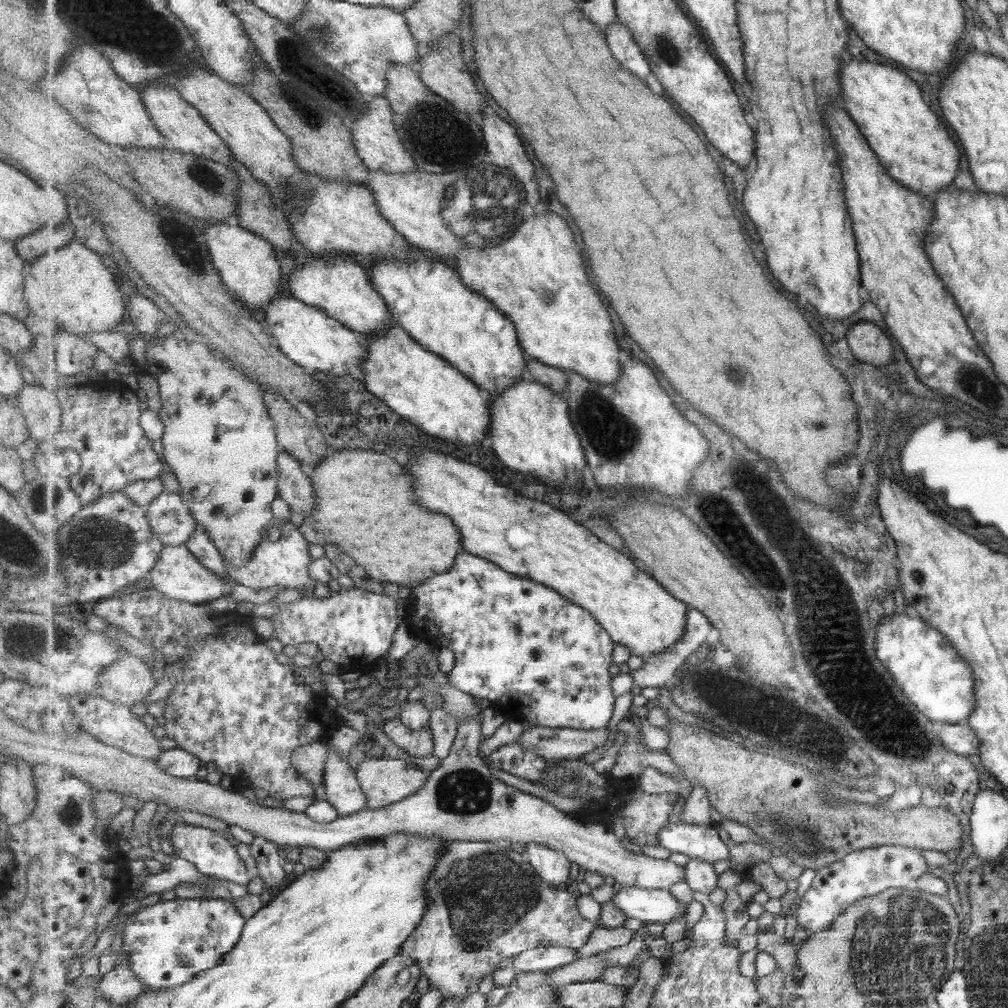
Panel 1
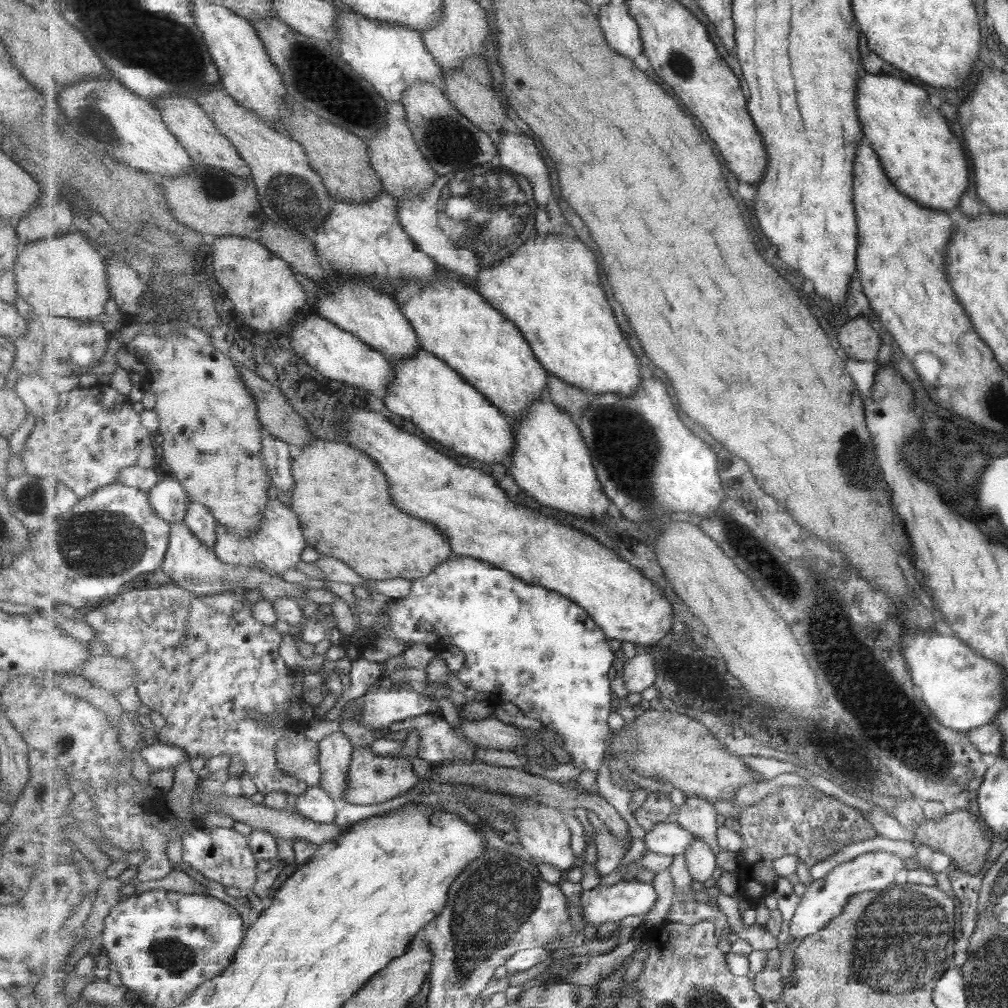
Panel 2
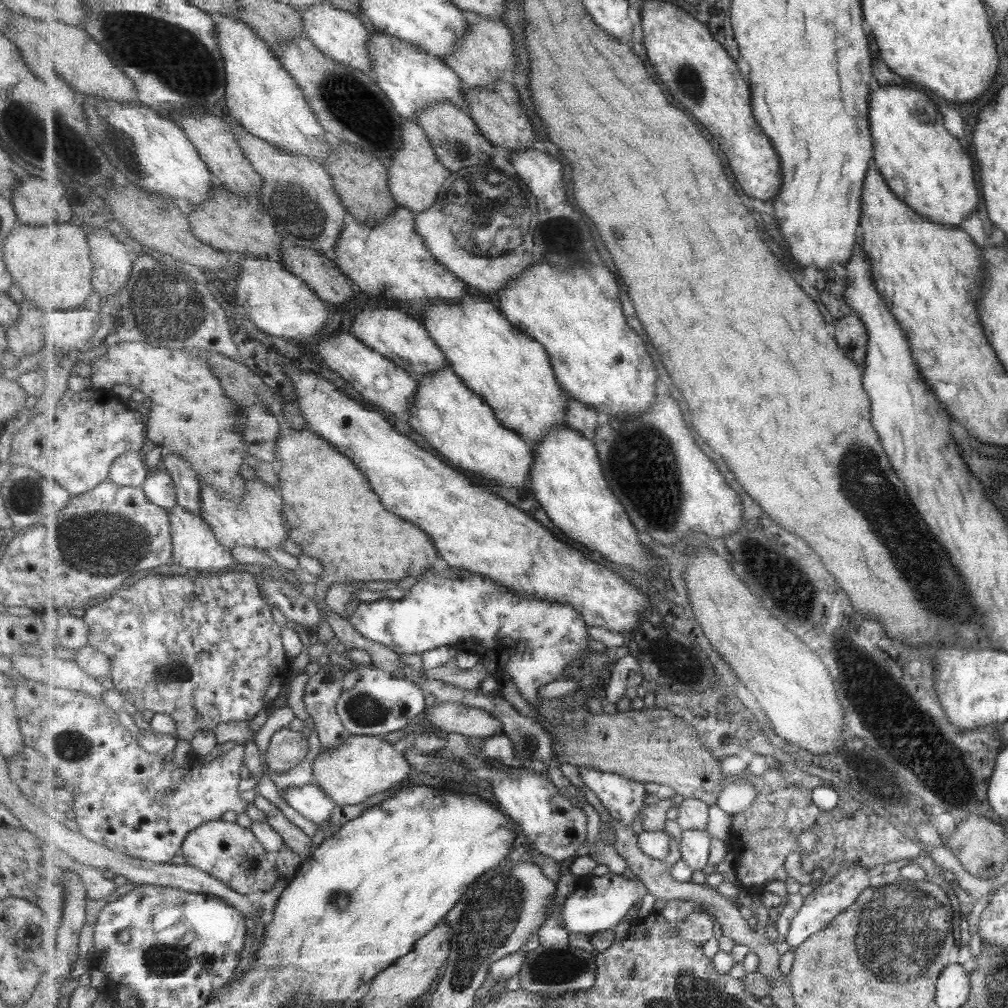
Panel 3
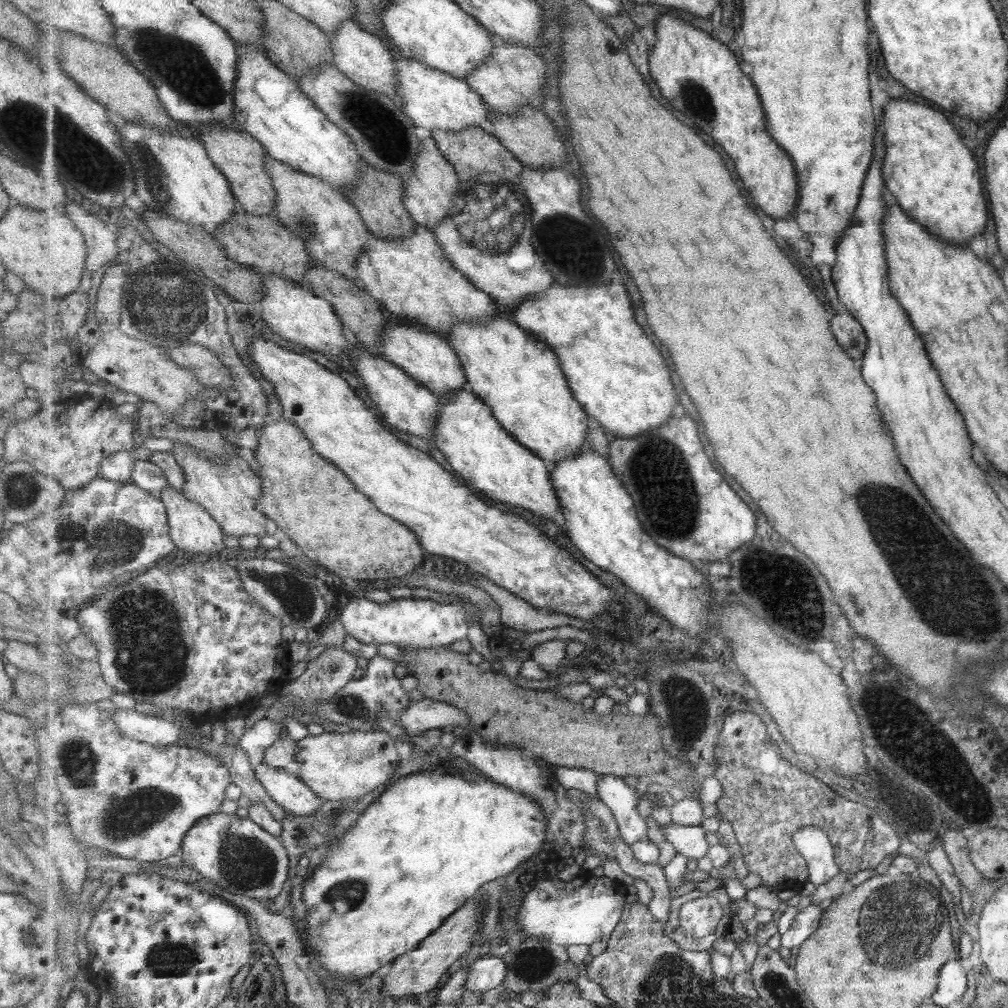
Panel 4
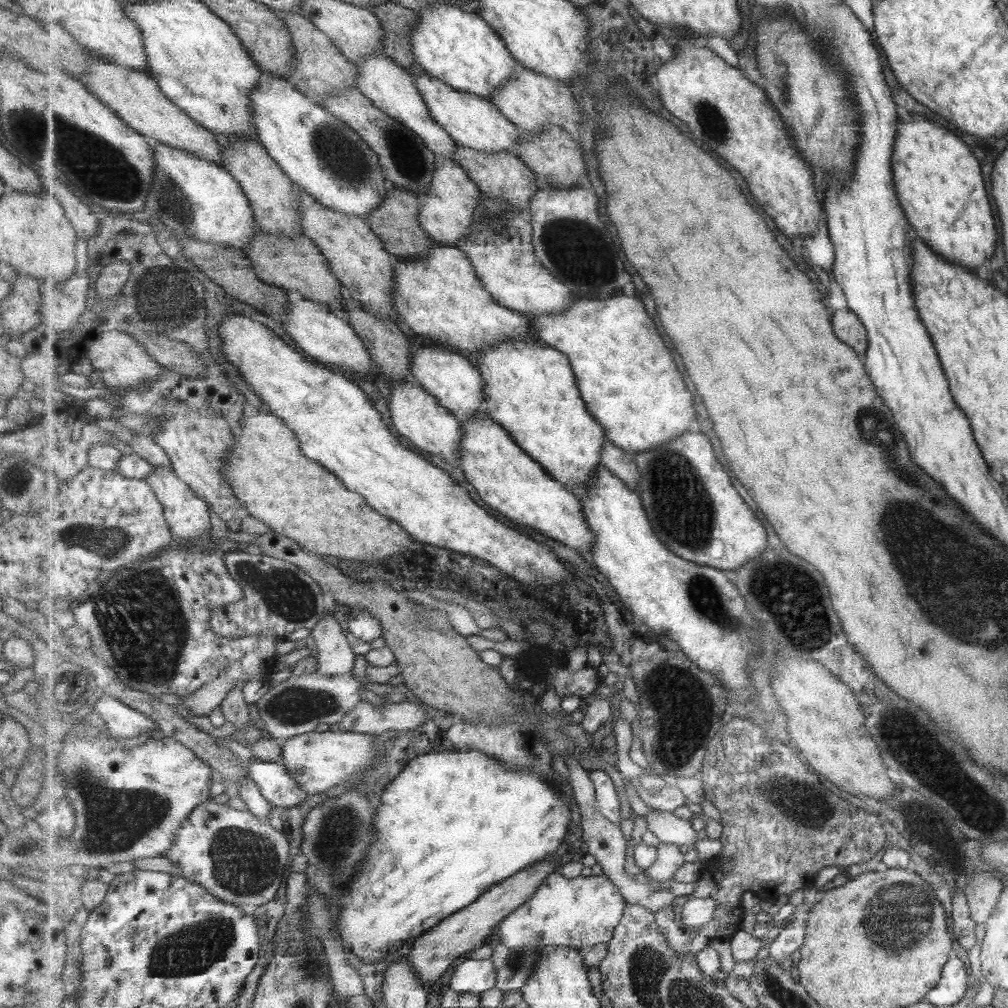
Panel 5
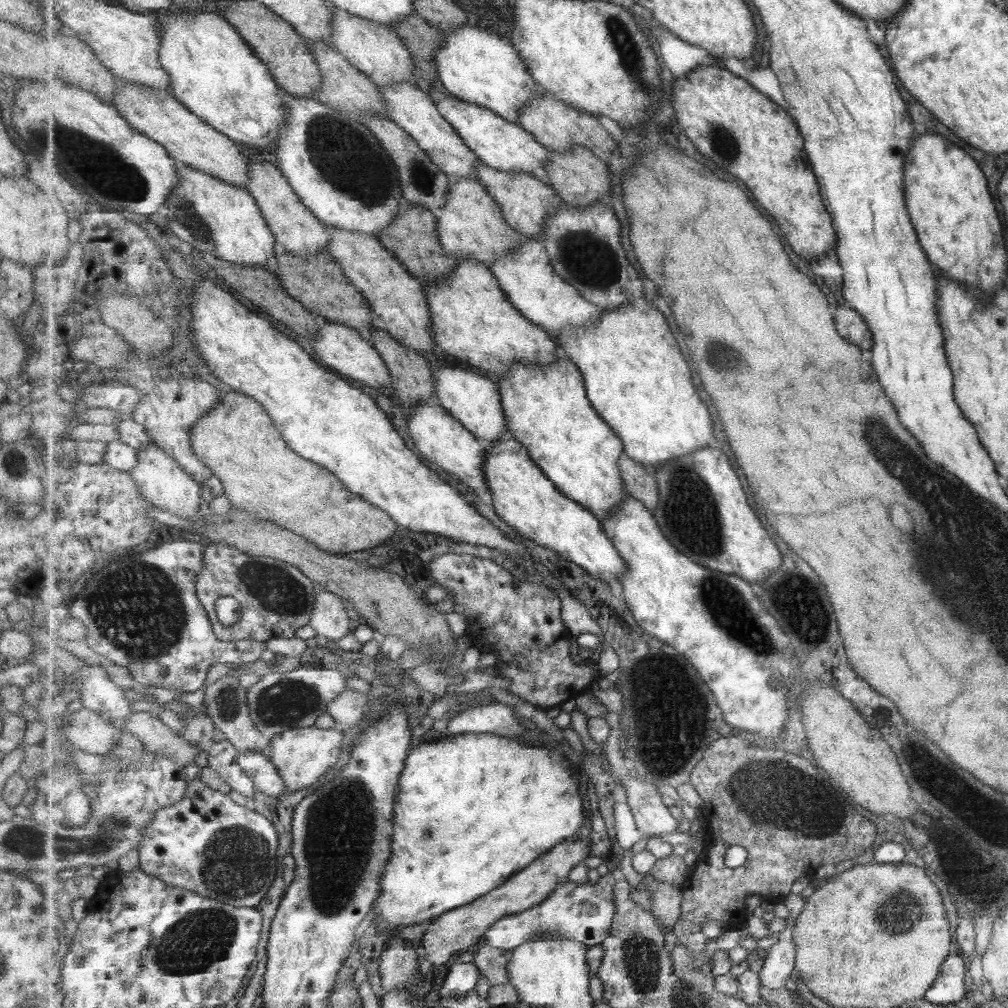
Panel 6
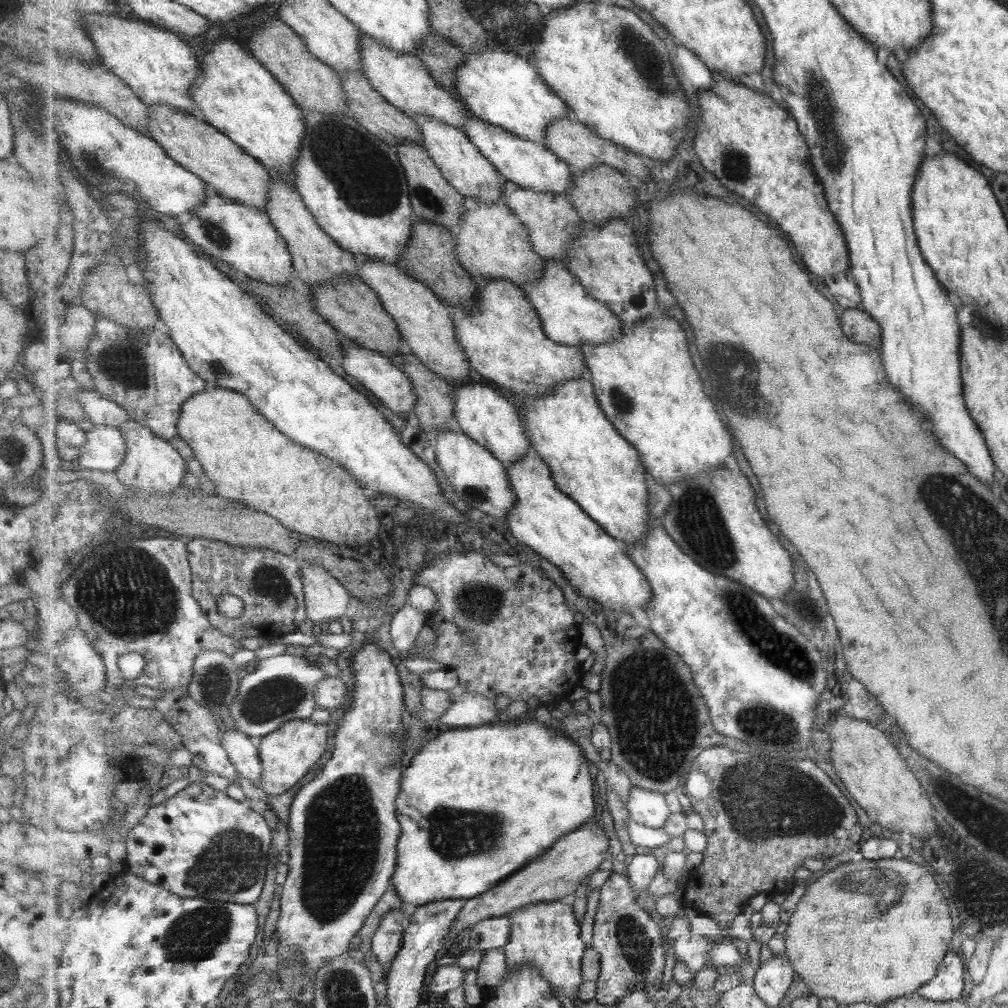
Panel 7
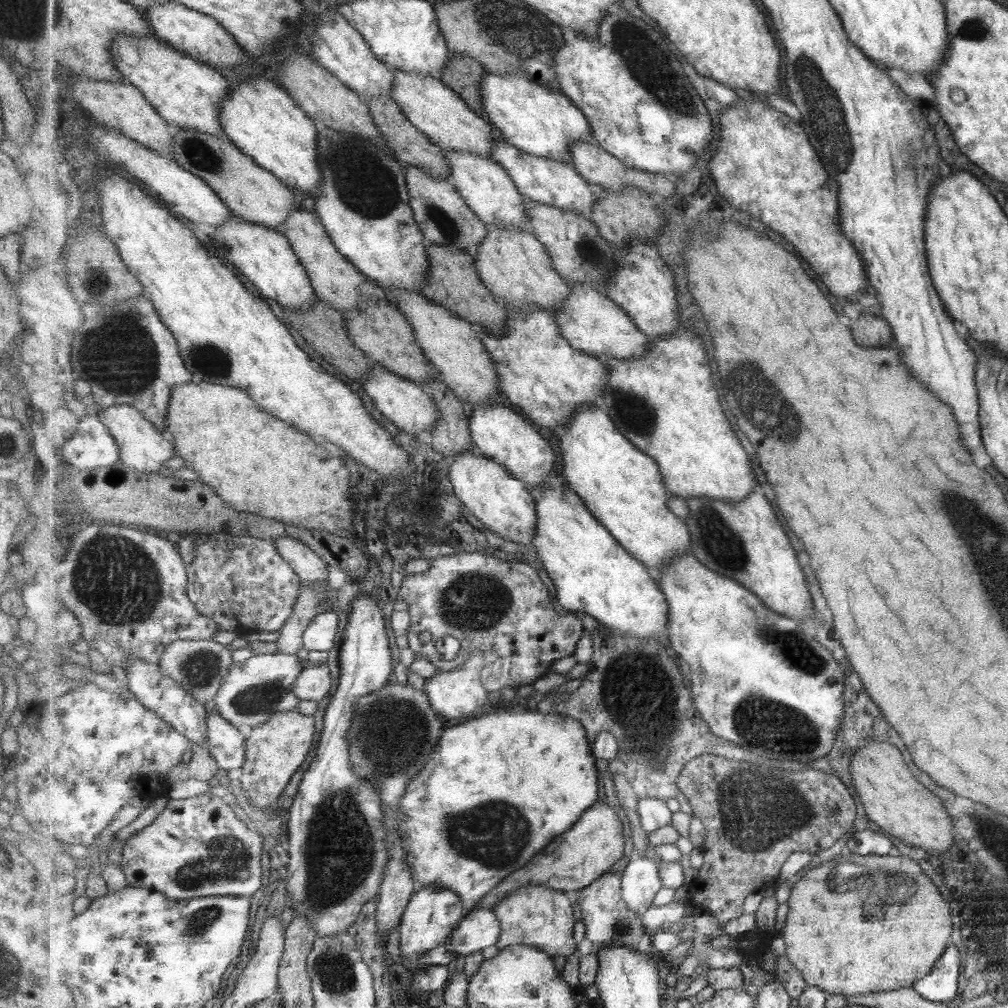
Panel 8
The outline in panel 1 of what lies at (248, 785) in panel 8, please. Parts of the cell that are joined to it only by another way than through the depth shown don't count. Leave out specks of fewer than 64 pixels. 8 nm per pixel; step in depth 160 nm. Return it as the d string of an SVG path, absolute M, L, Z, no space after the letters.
M389 757L365 758L358 766L356 775L362 789L365 791L367 808L369 809L380 809L405 800L408 796L422 789L429 778L429 773L415 763Z

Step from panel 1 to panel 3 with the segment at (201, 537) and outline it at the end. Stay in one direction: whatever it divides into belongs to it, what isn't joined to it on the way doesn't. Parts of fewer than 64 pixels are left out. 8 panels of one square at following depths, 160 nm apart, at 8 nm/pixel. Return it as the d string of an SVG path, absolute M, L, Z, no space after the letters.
M168 452L162 457L163 467L172 476L177 490L177 505L184 506L193 514L201 514L201 484L192 464L177 453Z

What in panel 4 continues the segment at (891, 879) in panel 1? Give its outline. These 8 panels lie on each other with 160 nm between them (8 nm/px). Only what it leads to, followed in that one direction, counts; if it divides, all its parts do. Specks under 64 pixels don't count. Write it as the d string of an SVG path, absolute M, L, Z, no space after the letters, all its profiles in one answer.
M829 902L817 906L809 905L803 909L793 920L791 928L778 939L778 944L783 948L791 948L791 950L803 946L804 942L809 940L819 928L820 920L825 914L828 904Z

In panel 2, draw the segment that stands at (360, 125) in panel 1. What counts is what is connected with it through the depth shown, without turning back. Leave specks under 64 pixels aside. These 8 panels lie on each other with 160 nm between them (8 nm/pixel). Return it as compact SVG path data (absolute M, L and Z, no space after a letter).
M401 101L393 102L388 110L386 128L373 140L367 140L373 168L380 175L384 188L398 200L419 196L427 192L438 181L440 175L417 146L418 142L408 123L405 105Z

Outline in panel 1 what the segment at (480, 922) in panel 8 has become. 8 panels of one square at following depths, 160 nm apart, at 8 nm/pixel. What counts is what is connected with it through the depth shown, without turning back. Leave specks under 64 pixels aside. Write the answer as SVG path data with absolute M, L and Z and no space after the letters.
M622 887L611 901L627 917L637 918L645 924L663 922L665 925L675 917L684 916L687 910L687 906L677 902L677 898L668 889Z

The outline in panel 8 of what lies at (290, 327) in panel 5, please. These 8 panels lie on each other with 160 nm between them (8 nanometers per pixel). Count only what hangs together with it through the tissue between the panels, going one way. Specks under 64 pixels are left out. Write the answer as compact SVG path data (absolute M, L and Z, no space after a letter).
M381 364L373 366L371 375L363 379L363 384L378 410L405 433L413 434L415 437L426 432L431 434L433 425L437 425L441 419L439 407L427 387L403 379L403 377L383 368Z

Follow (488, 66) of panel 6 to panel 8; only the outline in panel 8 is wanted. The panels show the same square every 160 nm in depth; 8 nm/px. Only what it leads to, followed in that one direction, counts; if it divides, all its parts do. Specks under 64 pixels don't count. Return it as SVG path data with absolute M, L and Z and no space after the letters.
M486 72L480 89L490 122L498 130L498 134L526 154L571 163L572 147L578 140L594 141L589 119L559 88L543 86L518 72Z

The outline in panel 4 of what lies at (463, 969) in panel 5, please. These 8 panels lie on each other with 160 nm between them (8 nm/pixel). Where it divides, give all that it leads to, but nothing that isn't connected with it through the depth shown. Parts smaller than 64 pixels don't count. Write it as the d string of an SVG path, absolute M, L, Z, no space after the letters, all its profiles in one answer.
M489 954L473 961L469 968L467 988L480 993L499 988L505 983L507 974L509 974L509 964L505 963L504 957L498 958Z

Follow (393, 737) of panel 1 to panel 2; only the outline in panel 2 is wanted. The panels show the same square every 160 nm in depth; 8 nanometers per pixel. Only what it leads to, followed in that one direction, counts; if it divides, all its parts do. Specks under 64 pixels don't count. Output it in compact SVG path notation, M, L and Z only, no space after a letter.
M424 714L420 717L396 722L389 728L392 732L405 729L409 732L419 732L419 758L430 762L431 765L440 764L453 758L471 763L479 760L471 742L459 738L457 732L453 730L453 726L442 717Z

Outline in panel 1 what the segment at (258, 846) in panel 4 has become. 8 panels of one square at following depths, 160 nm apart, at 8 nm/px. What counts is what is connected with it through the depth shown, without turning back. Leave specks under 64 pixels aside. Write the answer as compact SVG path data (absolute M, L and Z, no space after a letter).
M179 823L174 826L174 830L168 838L174 847L175 856L195 864L195 867L203 875L213 876L215 879L227 880L242 885L247 885L251 882L251 876L247 872L245 862L237 854L235 846L220 832L215 832L215 830L210 830L209 828L200 828Z

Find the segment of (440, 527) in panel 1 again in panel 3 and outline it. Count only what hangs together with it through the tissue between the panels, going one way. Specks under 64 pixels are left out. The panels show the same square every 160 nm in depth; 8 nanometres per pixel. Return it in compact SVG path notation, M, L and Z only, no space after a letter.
M285 429L284 433L277 439L276 442L276 455L278 456L278 464L280 464L280 470L275 470L278 475L278 488L280 494L284 496L284 519L288 523L289 534L288 538L294 541L302 549L302 552L307 556L312 556L317 558L323 563L324 569L320 576L317 578L319 583L319 592L317 592L317 598L319 602L326 600L326 593L328 592L327 583L328 582L339 582L343 583L345 580L357 580L360 582L369 582L369 580L396 580L401 581L408 576L419 576L427 572L429 567L432 567L437 558L440 558L440 554L437 552L436 545L432 541L430 536L427 536L419 526L415 524L409 524L407 520L391 514L385 510L385 506L381 504L379 496L375 492L371 492L371 486L369 486L369 480L367 480L367 475L356 466L356 463L352 461L348 455L341 454L341 451L333 447L325 439L320 436L313 434L311 429L304 429L300 431L289 431Z

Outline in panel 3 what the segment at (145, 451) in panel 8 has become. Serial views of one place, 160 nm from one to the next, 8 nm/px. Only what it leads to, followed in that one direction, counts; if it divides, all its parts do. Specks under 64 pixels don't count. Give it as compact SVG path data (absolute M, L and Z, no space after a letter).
M173 505L169 513L172 519L173 563L205 573L226 573L244 569L244 566L235 561L229 548L219 542L213 527L201 515L193 514L181 505Z

